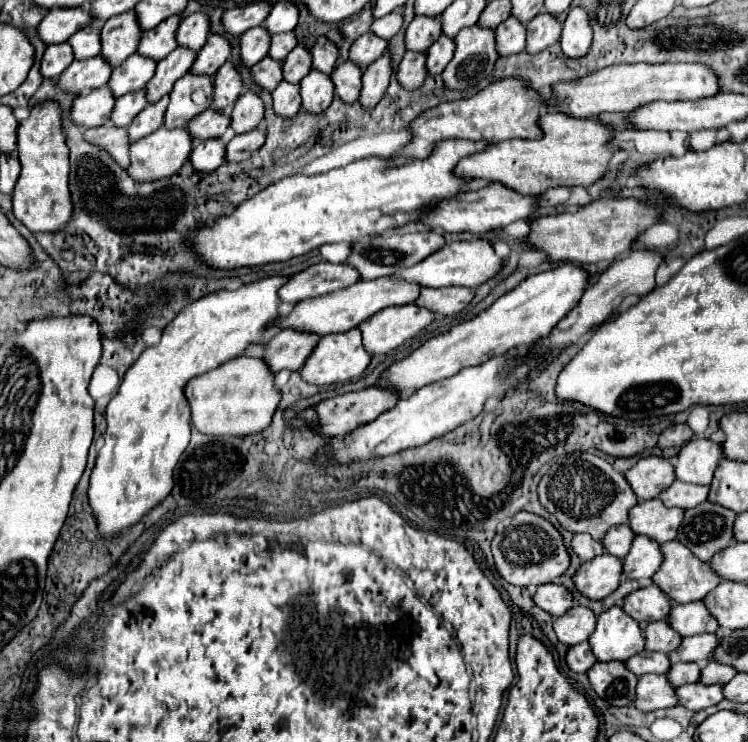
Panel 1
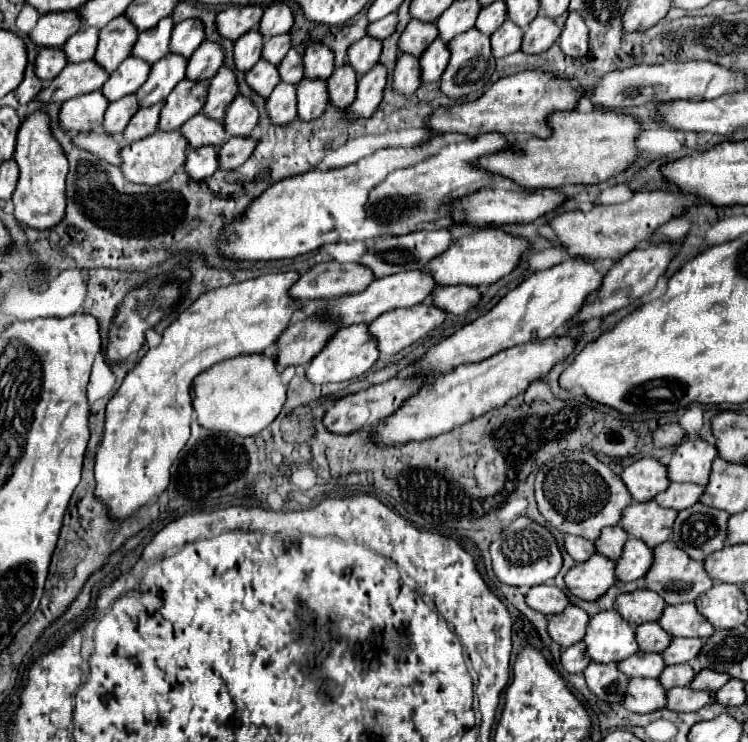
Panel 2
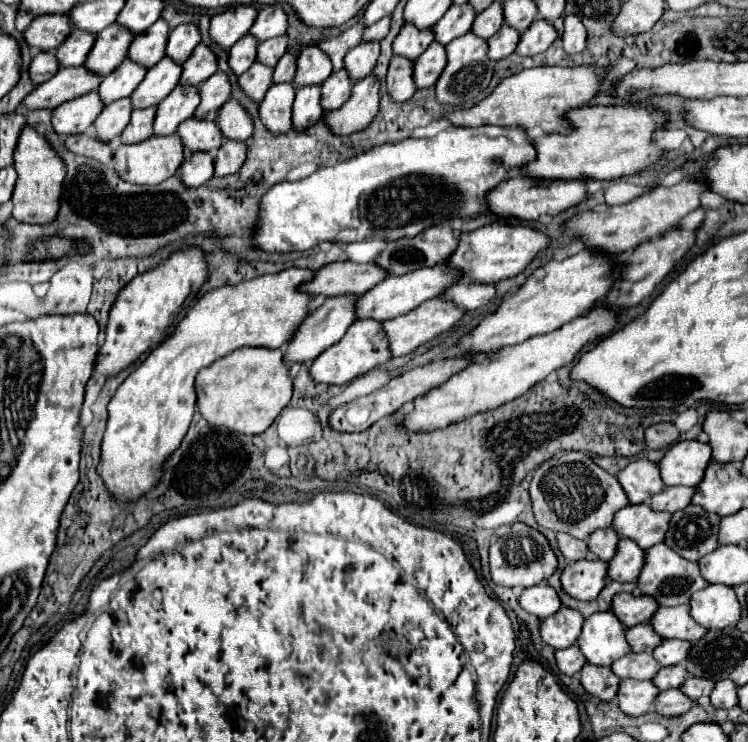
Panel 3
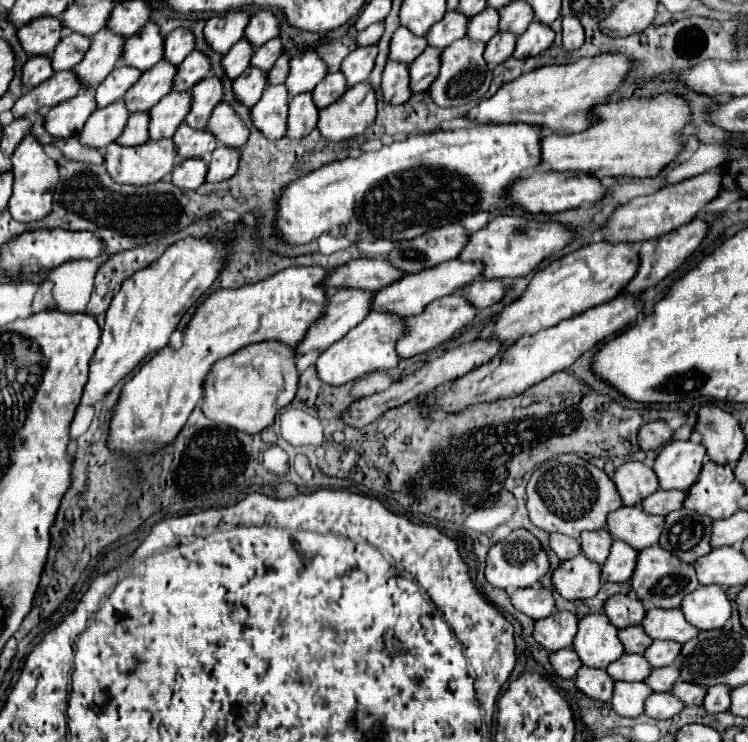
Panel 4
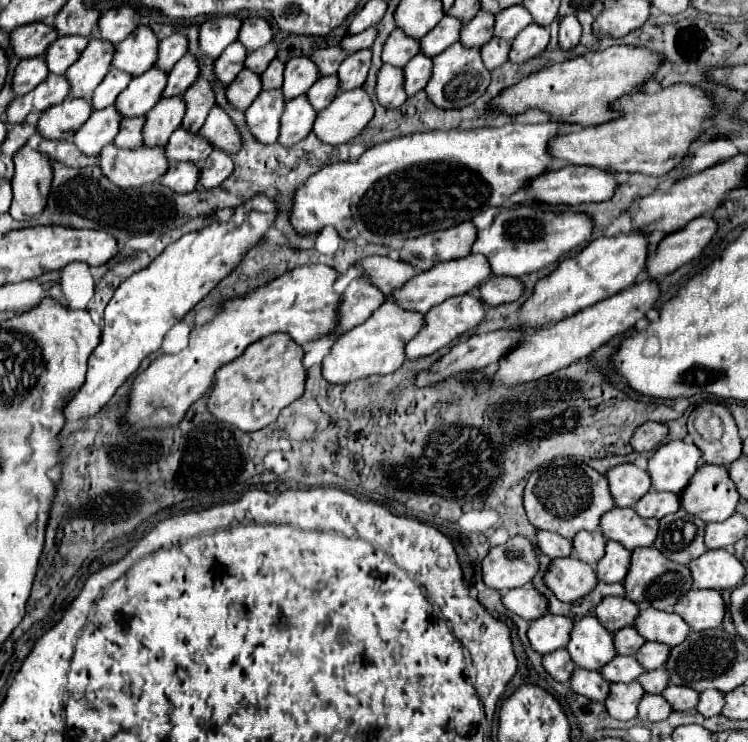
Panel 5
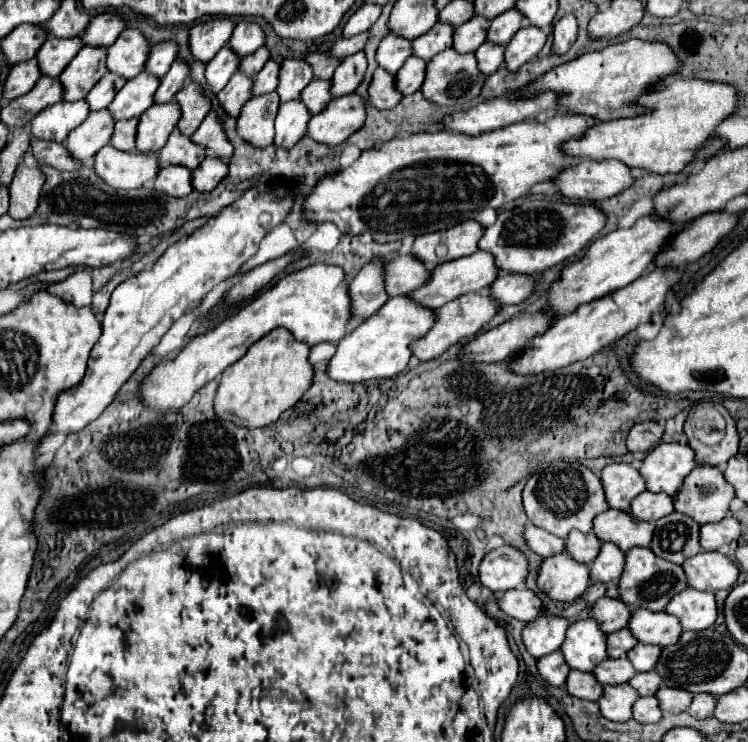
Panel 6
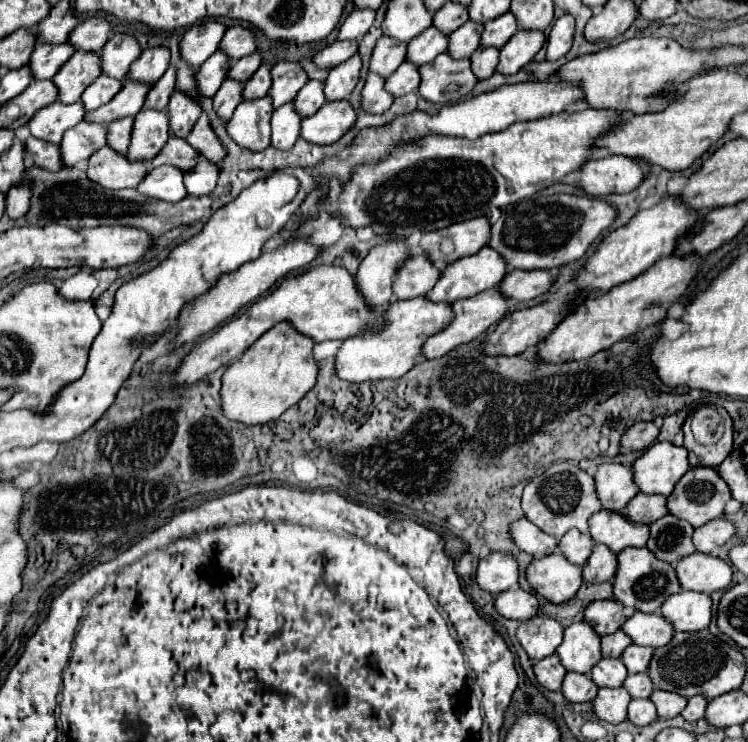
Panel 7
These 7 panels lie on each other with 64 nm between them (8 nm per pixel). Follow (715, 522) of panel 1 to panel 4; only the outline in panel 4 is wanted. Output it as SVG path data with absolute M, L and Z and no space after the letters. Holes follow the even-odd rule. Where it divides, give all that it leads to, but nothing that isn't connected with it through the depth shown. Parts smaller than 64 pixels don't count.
M680 508L664 518L664 530L658 544L682 562L692 564L696 558L712 550L710 532L712 520L708 520L708 516L700 516L696 512Z

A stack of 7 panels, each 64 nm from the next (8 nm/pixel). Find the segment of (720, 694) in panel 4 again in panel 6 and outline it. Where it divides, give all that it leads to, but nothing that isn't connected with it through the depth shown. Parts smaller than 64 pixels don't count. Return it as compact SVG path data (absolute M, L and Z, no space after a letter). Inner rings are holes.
M696 694L688 708L688 714L694 718L708 718L712 716L712 708L716 706L716 698L708 694Z

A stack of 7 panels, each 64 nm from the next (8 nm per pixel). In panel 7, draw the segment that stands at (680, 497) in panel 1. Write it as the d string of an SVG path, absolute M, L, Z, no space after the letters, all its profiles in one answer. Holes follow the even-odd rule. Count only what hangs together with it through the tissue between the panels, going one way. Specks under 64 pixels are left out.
M638 494L634 496L628 506L626 506L626 518L632 522L640 522L640 524L652 524L656 522L660 516L666 516L668 508L666 508L666 498L660 494Z

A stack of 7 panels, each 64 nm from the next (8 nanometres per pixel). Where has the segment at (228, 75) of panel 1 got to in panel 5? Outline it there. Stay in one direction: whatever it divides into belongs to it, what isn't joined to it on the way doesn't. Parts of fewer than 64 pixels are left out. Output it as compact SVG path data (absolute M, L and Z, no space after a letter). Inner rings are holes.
M198 78L182 94L182 100L186 104L186 114L184 114L184 120L182 120L182 128L188 130L188 132L192 132L192 134L196 134L202 128L202 124L204 124L210 108L214 106L212 84L206 82L206 80L202 80L202 78Z

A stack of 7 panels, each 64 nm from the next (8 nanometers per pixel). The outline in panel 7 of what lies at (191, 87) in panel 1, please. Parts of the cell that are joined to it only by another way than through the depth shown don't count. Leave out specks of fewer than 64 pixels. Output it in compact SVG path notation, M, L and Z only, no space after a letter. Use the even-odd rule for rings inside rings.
M142 110L134 116L134 128L128 152L124 154L130 162L150 162L166 144L168 140L168 116L160 110Z

